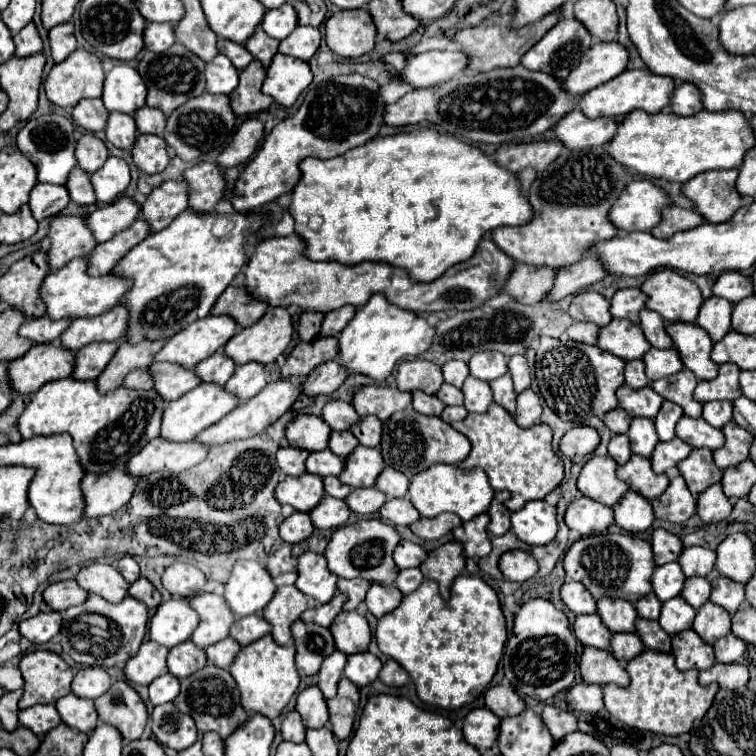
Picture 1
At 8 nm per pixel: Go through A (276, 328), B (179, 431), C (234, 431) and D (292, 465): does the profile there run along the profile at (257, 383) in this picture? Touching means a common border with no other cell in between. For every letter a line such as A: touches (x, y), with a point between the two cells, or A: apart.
A: touches (254, 360)
B: touches (232, 394)
C: touches (256, 394)
D: apart

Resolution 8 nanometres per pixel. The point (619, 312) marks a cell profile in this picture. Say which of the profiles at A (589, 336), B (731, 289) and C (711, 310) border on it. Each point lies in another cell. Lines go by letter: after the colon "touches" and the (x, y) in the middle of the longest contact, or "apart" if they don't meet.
A: apart
B: apart
C: apart

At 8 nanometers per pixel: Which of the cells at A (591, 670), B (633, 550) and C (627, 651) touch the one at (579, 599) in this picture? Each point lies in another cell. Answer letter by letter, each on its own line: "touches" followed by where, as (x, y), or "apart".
A: apart
B: touches (583, 586)
C: apart

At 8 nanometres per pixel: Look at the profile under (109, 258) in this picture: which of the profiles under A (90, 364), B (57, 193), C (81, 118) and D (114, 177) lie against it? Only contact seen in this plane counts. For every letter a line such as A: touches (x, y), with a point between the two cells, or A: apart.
A: apart
B: apart
C: apart
D: apart

